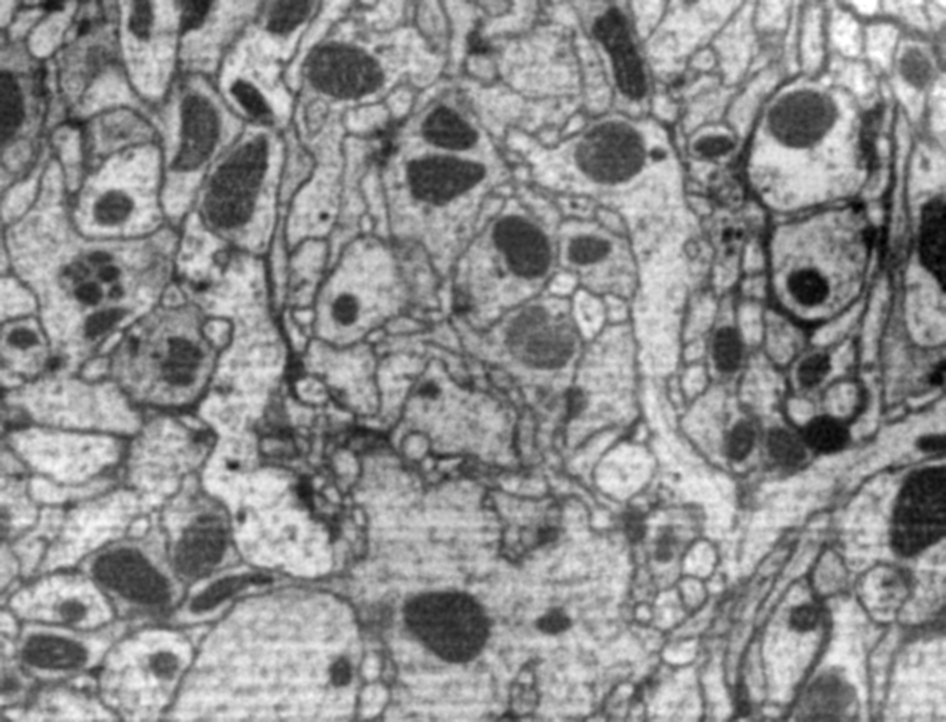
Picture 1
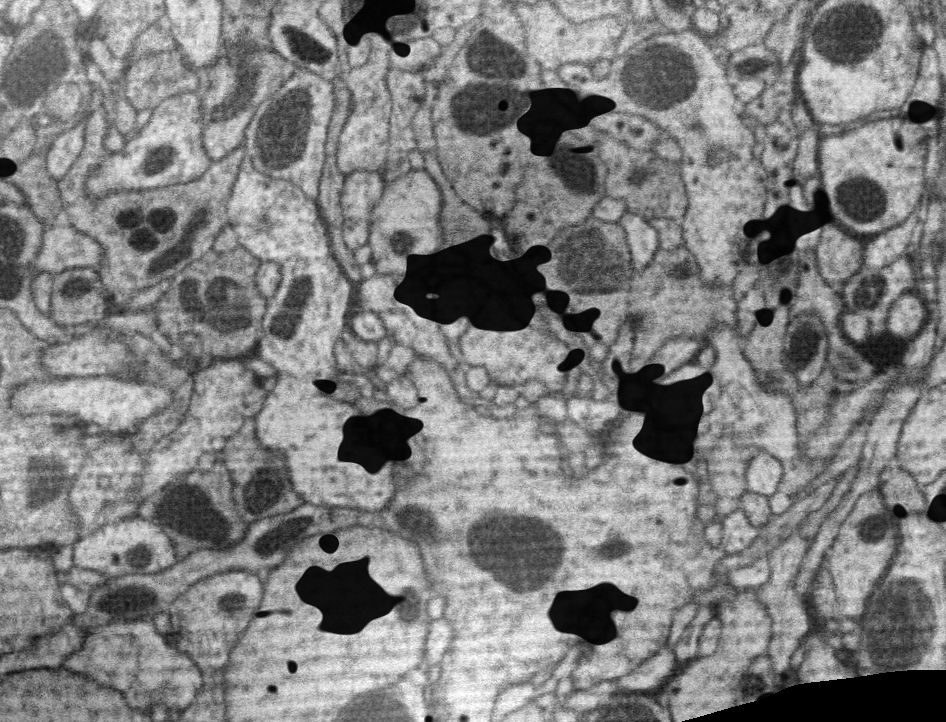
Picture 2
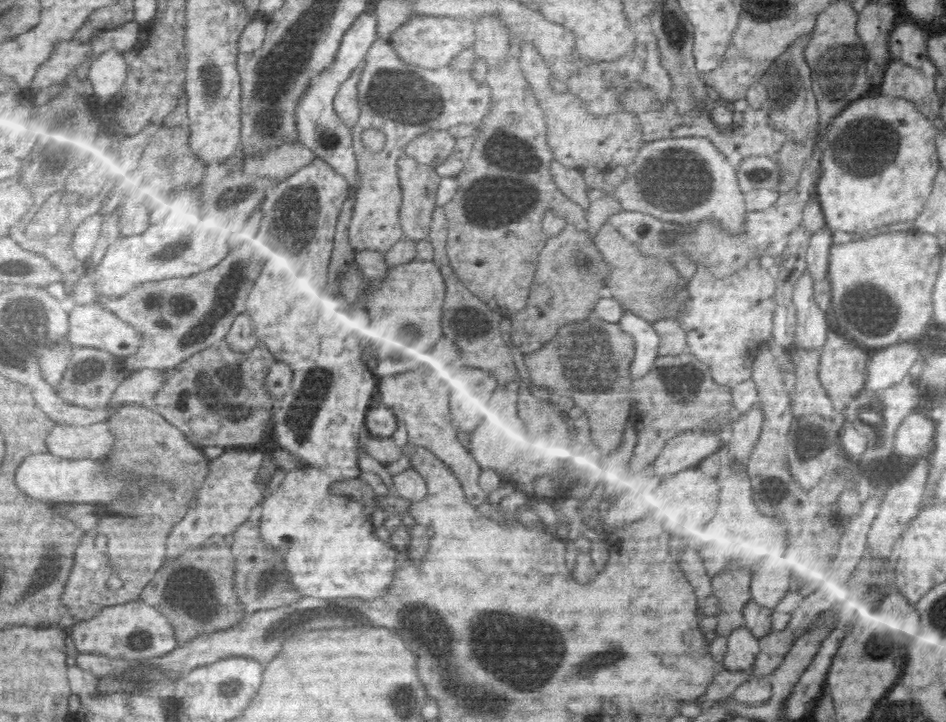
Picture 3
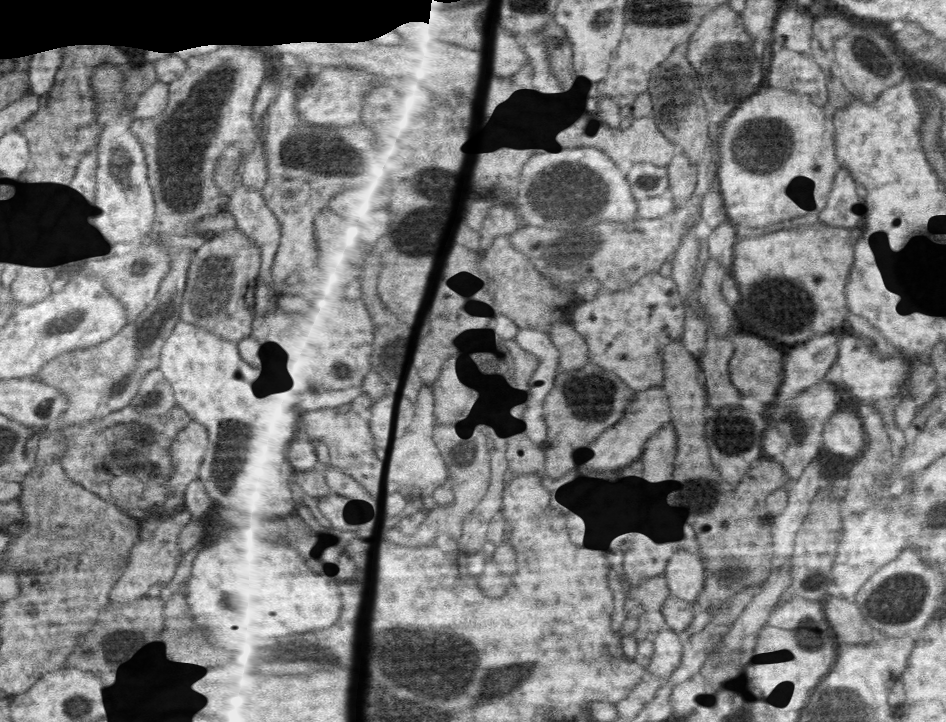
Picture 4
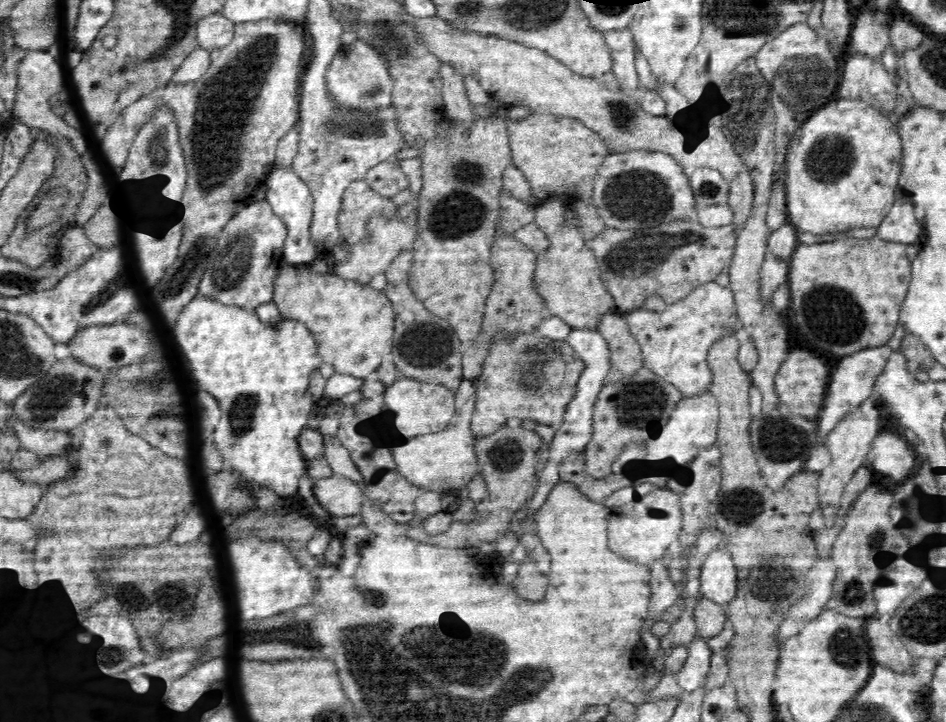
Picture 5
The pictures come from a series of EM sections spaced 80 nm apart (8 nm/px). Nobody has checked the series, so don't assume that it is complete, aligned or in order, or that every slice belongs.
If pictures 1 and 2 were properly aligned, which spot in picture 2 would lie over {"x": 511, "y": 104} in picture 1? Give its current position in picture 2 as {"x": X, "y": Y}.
{"x": 557, "y": 30}

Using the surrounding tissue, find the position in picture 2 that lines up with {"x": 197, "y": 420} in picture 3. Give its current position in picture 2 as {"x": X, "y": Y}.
{"x": 182, "y": 336}

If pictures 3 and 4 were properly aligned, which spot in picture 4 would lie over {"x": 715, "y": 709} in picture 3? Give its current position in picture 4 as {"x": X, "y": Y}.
{"x": 646, "y": 711}

